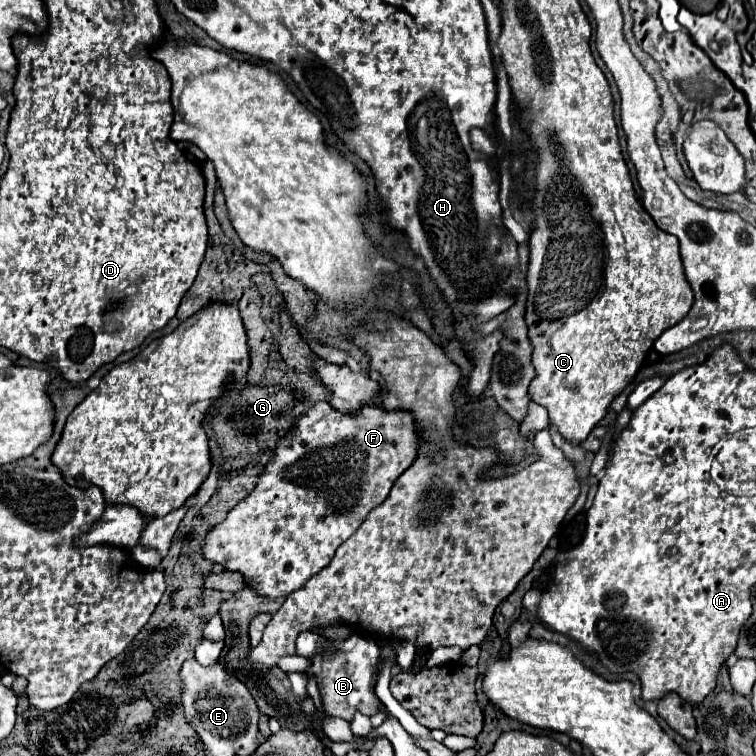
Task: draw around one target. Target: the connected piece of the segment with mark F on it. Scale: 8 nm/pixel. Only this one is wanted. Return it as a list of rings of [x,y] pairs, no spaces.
[[[323,401],[317,403],[305,415],[301,415],[301,419],[297,419],[297,423],[295,423],[295,429],[285,439],[279,441],[275,457],[267,463],[265,471],[261,473],[261,477],[255,485],[255,489],[251,491],[251,495],[247,495],[241,503],[237,503],[227,513],[225,521],[221,521],[219,525],[215,525],[211,529],[211,533],[205,539],[205,547],[203,547],[205,557],[213,563],[223,565],[227,571],[239,571],[243,575],[245,583],[249,587],[253,587],[259,595],[265,595],[265,597],[271,597],[271,599],[291,595],[295,589],[305,585],[317,571],[321,571],[333,559],[335,549],[359,529],[359,525],[369,515],[369,511],[385,501],[385,497],[389,495],[395,479],[401,475],[401,471],[405,471],[415,461],[415,455],[417,455],[417,435],[415,435],[415,431],[417,431],[417,427],[413,423],[411,413],[407,413],[407,411],[385,411],[385,409],[379,409],[379,407],[373,407],[373,405],[365,405],[359,413],[345,415],[345,413],[337,411],[335,407],[331,407],[329,403],[323,403]]]

